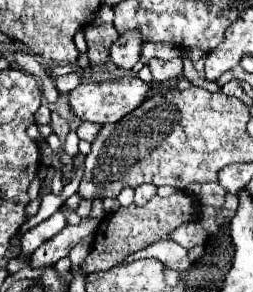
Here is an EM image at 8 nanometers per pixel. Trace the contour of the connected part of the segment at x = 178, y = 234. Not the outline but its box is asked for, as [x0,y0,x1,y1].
[170,221,206,249]

